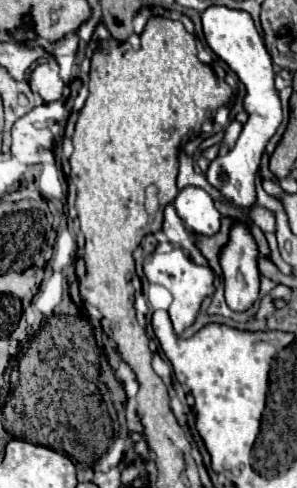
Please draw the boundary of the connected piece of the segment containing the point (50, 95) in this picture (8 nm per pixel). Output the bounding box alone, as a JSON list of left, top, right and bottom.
[28,59,65,103]

